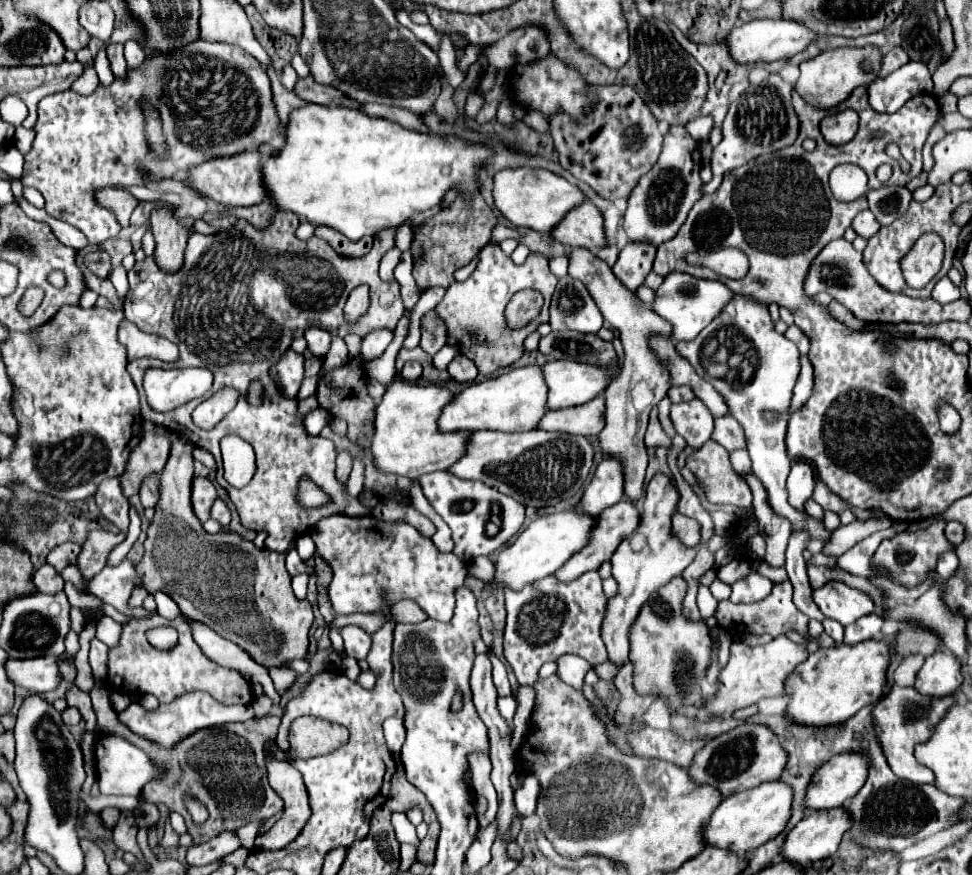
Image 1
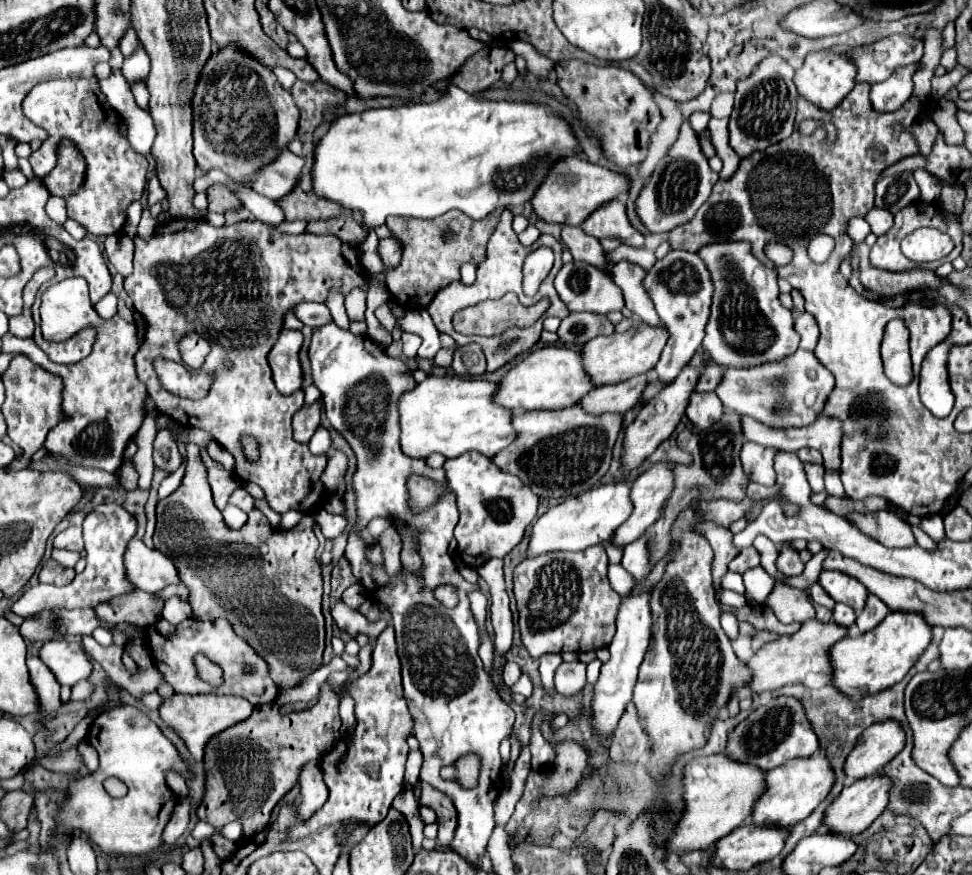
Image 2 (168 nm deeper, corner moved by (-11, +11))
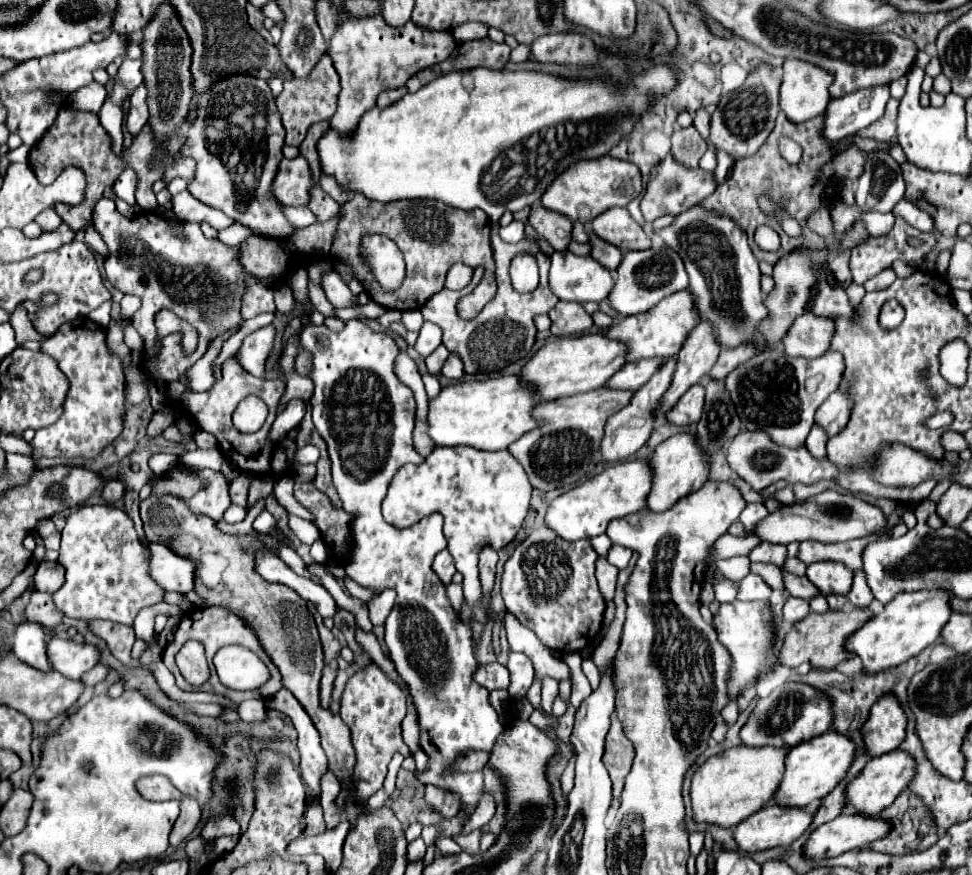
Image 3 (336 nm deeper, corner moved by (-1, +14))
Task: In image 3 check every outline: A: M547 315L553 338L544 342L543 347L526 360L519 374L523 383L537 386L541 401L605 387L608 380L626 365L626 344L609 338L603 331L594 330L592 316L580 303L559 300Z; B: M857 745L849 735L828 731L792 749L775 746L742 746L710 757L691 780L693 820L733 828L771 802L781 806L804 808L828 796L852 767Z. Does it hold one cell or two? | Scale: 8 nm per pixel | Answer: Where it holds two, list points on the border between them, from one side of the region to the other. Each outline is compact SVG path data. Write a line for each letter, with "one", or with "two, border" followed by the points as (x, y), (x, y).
A: two, border (593, 330), (591, 329), (576, 335), (555, 336), (553, 338)
B: two, border (789, 749), (784, 760), (785, 768), (781, 782), (773, 795), (773, 801)

